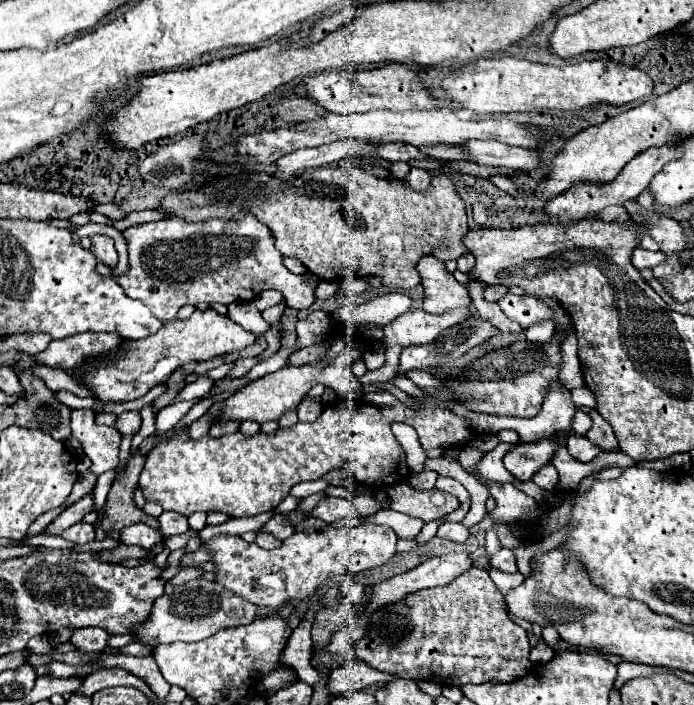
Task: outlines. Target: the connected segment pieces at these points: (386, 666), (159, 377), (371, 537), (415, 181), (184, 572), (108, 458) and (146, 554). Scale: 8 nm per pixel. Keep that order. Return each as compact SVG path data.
M471 567L471 571L465 571L449 585L423 589L419 593L409 595L401 603L393 603L387 605L385 609L379 609L371 617L371 627L367 629L367 635L357 643L357 657L369 663L371 667L413 681L421 681L421 679L433 683L443 681L439 683L441 687L445 685L461 687L467 683L479 685L493 679L499 683L521 679L531 669L529 651L531 647L525 629L515 625L507 617L503 595L489 579L489 573L477 567Z
M215 309L207 311L195 311L185 321L169 321L165 323L155 335L147 339L121 339L119 349L115 353L99 353L85 357L77 367L83 367L83 363L91 363L91 359L103 359L103 355L111 355L111 363L103 363L103 367L95 367L95 371L87 371L87 375L79 375L79 383L87 387L97 401L105 403L121 403L121 401L133 401L147 395L149 389L153 389L159 383L165 383L169 375L191 361L205 361L217 355L225 355L231 351L239 351L247 345L251 345L257 337L249 331L243 331L241 325L231 321L225 315L219 315Z
M359 525L353 529L337 527L315 533L295 533L283 541L283 547L271 551L265 551L255 543L245 543L237 535L221 535L203 545L213 551L213 563L217 567L215 581L219 585L259 607L279 613L279 609L289 601L317 595L317 589L323 583L333 583L345 575L381 567L395 555L397 535L391 527Z
M412 167L405 180L411 189L419 193L426 193L429 190L431 176L428 170Z
M185 567L185 569L181 569L173 579L171 579L171 583L173 585L183 585L183 583L187 583L187 581L191 581L191 579L199 579L199 577L203 577L205 575L205 571L201 569L201 567Z
M75 409L71 413L71 435L83 445L83 453L93 461L93 473L101 475L117 467L121 433L113 427L97 425L91 409Z
M117 545L113 551L101 551L99 553L105 561L113 561L119 563L121 559L153 559L151 551L143 551L141 547L127 547L127 545Z

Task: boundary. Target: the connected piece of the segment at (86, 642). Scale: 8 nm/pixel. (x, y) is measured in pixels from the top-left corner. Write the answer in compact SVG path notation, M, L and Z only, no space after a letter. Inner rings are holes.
M91 627L91 629L75 629L69 641L75 645L77 651L91 655L91 653L101 653L107 645L107 639L109 639L107 631Z

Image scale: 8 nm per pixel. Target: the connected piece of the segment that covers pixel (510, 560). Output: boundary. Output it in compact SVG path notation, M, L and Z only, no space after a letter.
M501 549L491 557L491 567L503 573L515 573L517 565L515 565L515 555L509 549Z

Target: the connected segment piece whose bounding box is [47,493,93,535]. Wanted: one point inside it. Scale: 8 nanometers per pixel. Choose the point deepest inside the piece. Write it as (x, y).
(74, 514)

